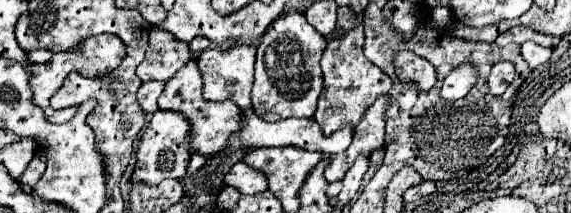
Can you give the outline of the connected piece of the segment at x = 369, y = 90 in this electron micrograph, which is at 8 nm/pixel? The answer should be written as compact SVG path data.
M359 17L357 25L349 31L341 31L341 37L335 37L327 43L327 49L321 57L323 69L323 91L319 95L319 105L315 111L315 119L321 125L325 135L331 135L345 123L357 125L359 119L365 115L365 109L375 101L377 95L387 93L391 89L391 79L369 59L363 55L363 19Z

